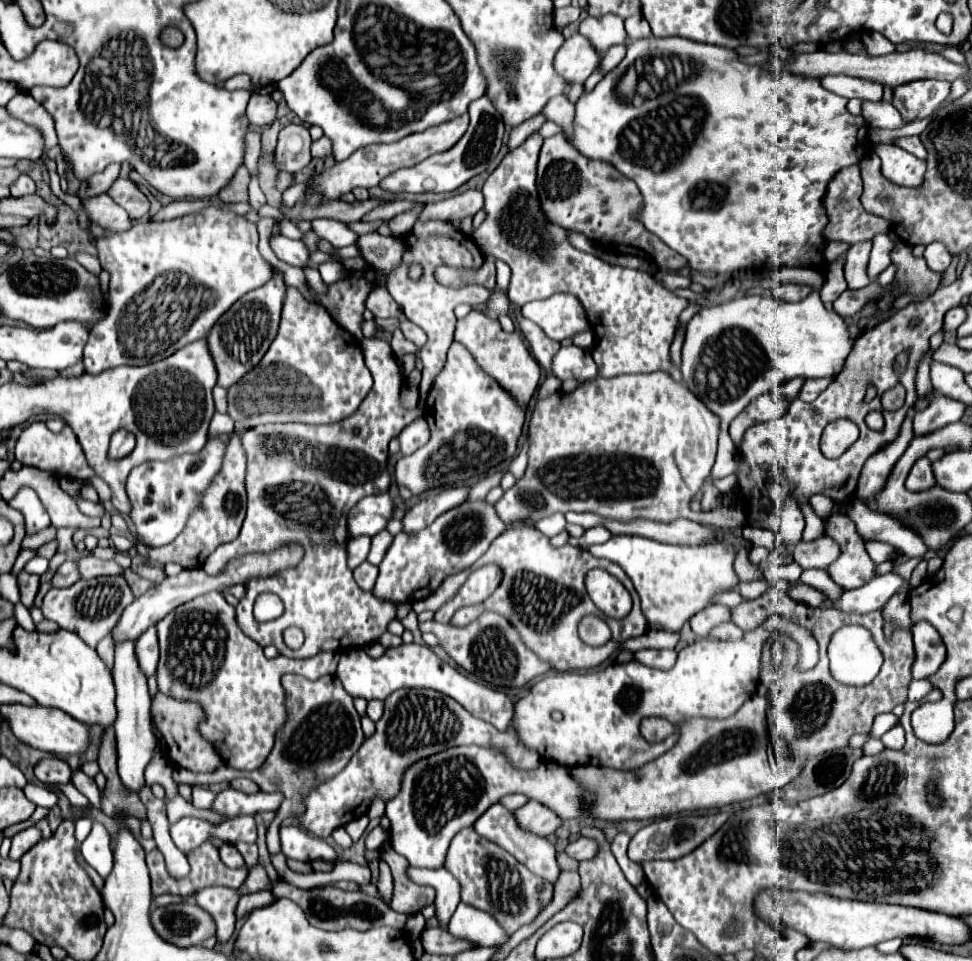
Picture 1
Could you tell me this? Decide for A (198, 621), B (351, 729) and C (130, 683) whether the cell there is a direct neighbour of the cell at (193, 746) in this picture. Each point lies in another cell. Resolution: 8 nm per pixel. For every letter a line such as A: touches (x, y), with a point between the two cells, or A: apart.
A: touches (198, 724)
B: touches (209, 772)
C: touches (151, 714)

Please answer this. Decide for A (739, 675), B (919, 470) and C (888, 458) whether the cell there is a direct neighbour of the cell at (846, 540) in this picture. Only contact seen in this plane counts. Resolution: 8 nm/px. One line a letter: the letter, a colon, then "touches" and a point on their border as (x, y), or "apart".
A: apart
B: apart
C: apart

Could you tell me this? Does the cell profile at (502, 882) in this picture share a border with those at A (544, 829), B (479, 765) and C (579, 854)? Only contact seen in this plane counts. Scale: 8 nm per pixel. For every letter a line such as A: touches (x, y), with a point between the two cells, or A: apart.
A: apart
B: touches (451, 841)
C: apart

